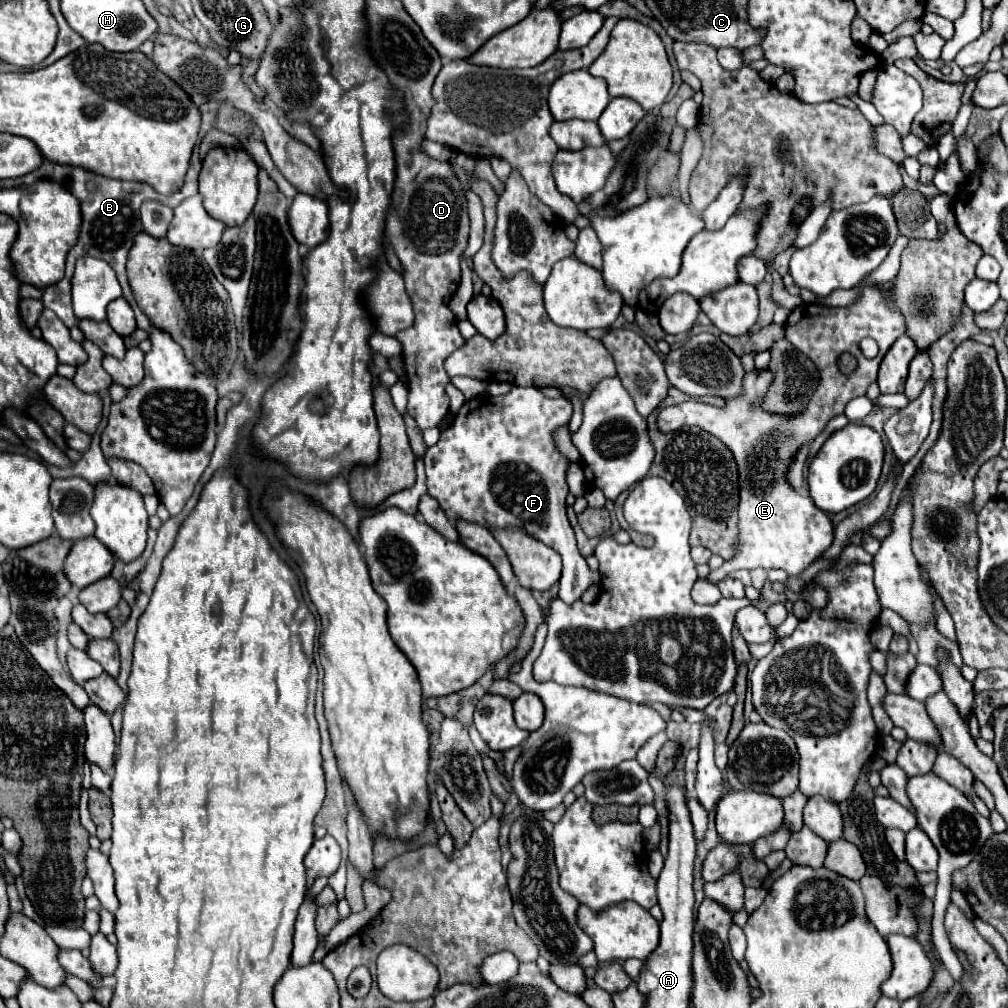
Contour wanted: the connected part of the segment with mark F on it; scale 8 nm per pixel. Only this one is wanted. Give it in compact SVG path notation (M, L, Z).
M513 387L507 395L499 395L499 397L493 397L493 395L485 393L485 395L475 397L475 399L465 401L465 405L463 405L463 407L459 409L459 413L453 417L451 425L441 433L439 441L437 441L433 447L429 447L427 453L425 453L425 457L423 457L423 461L425 461L425 471L427 471L427 489L429 489L429 495L439 501L441 509L445 511L445 515L447 515L451 521L463 519L463 521L467 521L467 523L477 523L477 525L481 525L481 527L485 527L485 529L513 529L513 527L517 529L517 527L521 527L521 529L525 529L531 537L543 541L545 545L549 545L551 549L555 549L555 551L561 555L561 559L563 559L563 579L559 581L559 599L565 601L567 605L573 605L575 601L579 601L581 595L583 595L583 591L585 591L591 583L599 583L599 579L601 579L599 573L589 573L589 567L585 565L583 555L577 551L575 533L573 533L573 527L571 527L571 523L569 523L569 519L567 519L565 497L567 497L567 493L569 493L569 485L567 485L569 459L559 453L559 449L557 449L557 445L555 445L555 431L557 431L559 427L565 427L565 425L569 423L571 413L573 413L573 405L571 405L565 397L561 397L561 399L549 399L549 397L545 397L537 387Z

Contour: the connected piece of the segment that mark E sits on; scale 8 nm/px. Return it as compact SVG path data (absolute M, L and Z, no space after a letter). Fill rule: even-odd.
M877 283L867 285L859 299L849 307L823 307L801 305L793 309L785 326L786 338L799 353L809 357L819 369L819 387L807 411L797 417L773 417L761 409L761 399L771 381L769 371L753 371L745 375L745 393L737 401L727 401L723 409L711 407L701 401L687 401L675 407L667 407L659 413L659 429L663 433L675 431L683 425L697 425L725 441L737 457L741 473L741 501L739 501L739 551L723 567L709 573L707 581L717 583L735 569L783 569L789 577L799 577L807 565L817 561L831 545L835 527L829 515L813 505L809 497L799 495L785 483L785 473L797 445L813 441L825 427L825 423L841 415L845 405L867 393L867 387L877 381L877 369L887 349L905 335L905 317L893 305L893 297ZM863 337L879 341L879 355L875 359L863 357L859 343ZM851 353L857 359L853 373L845 375L839 369L839 357Z

